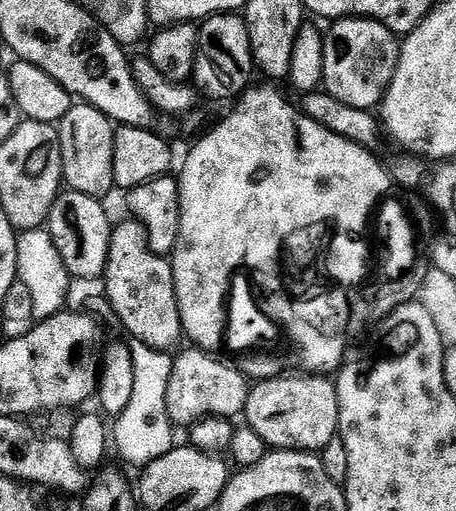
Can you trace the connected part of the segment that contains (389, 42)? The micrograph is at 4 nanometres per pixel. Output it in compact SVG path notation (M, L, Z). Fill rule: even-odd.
M349 18L337 20L329 28L324 36L323 91L338 102L346 102L346 106L375 109L392 85L400 64L401 41L379 20Z

